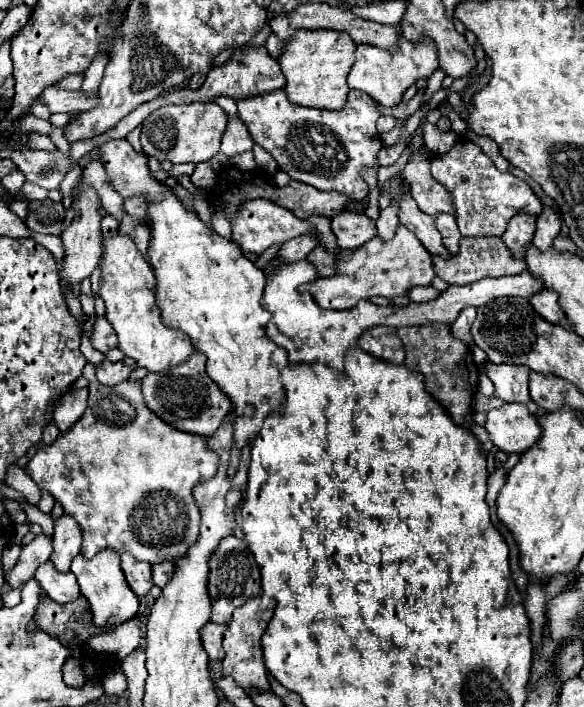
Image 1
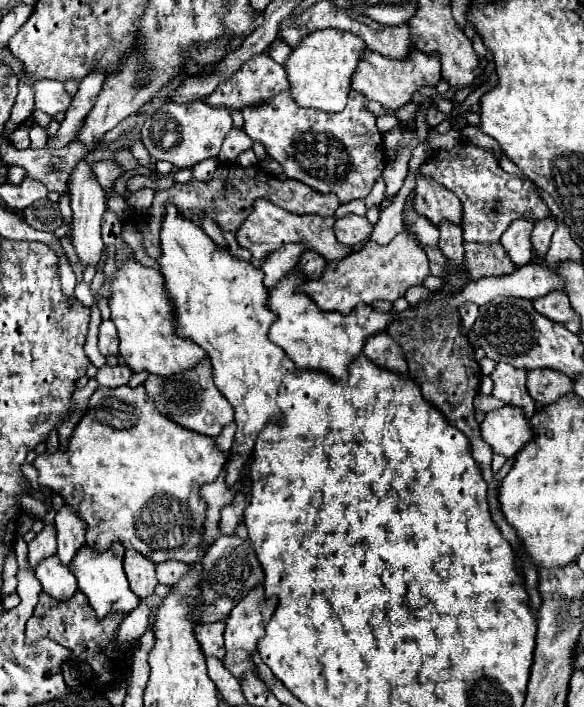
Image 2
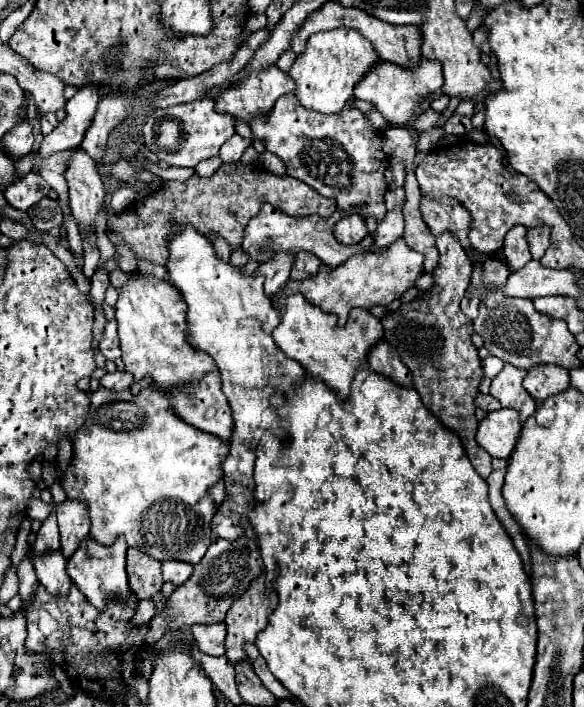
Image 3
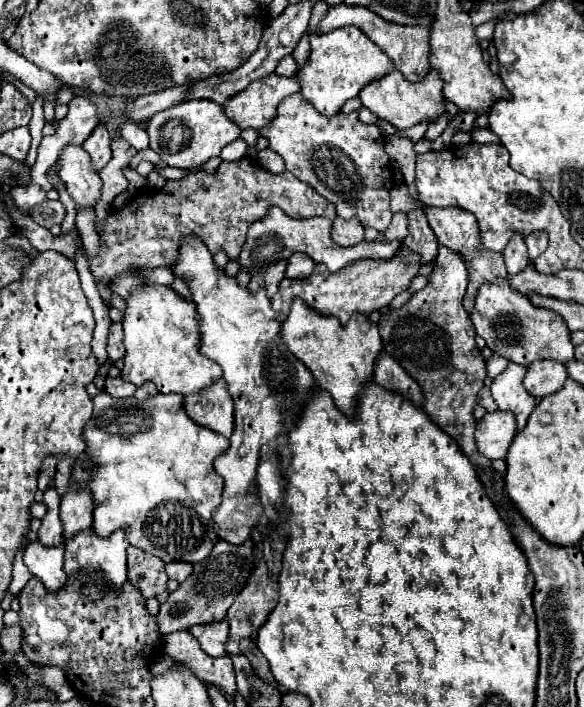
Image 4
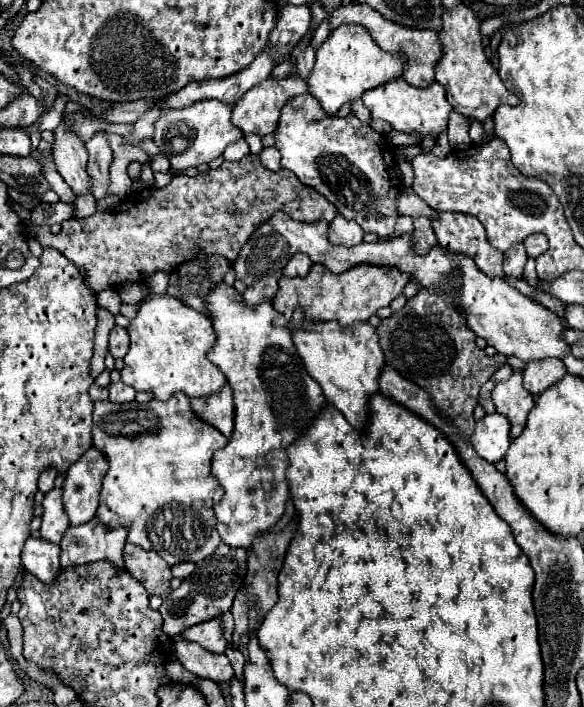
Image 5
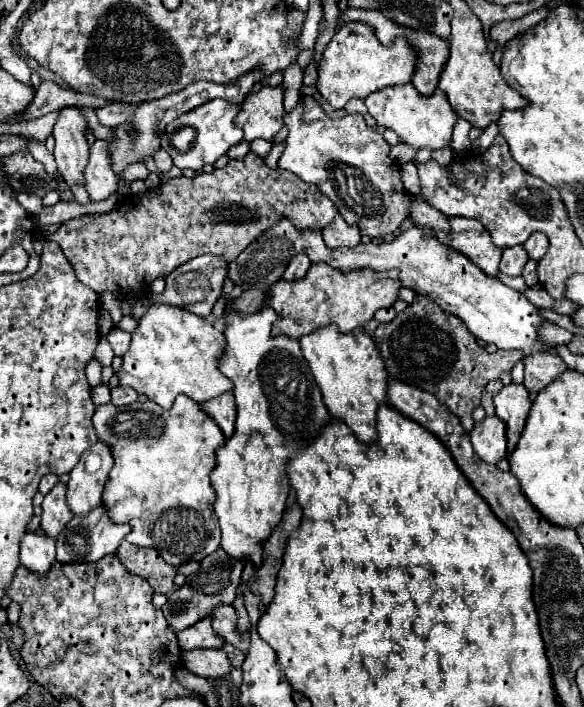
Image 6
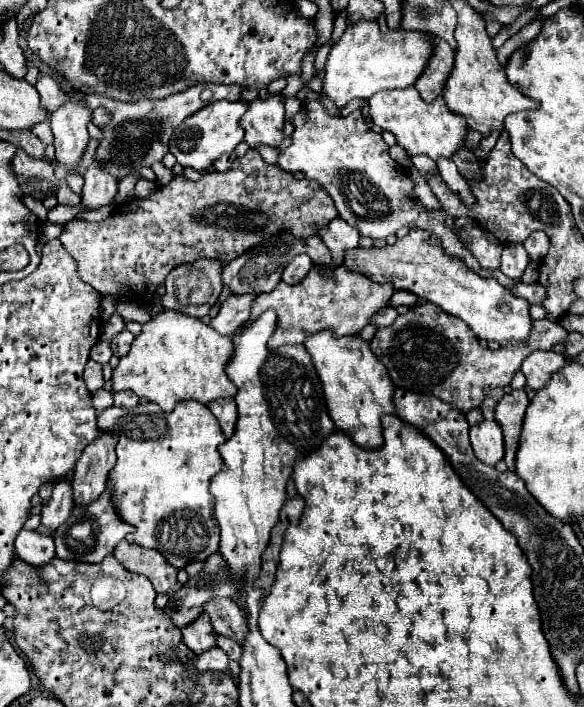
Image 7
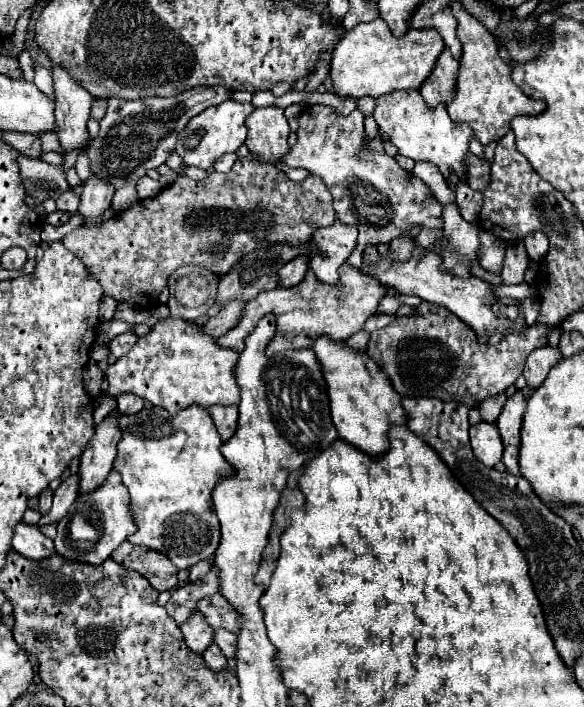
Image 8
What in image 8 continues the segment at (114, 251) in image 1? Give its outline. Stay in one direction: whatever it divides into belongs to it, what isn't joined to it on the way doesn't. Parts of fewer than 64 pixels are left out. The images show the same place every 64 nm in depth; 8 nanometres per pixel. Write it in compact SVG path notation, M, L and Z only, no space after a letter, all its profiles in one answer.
M166 318L160 320L148 336L140 338L126 356L108 366L106 378L110 386L104 394L110 398L136 394L142 400L150 400L154 406L166 408L170 414L176 414L190 404L204 408L212 404L240 404L240 388L234 378L236 362L238 352L220 348L214 338L200 332L198 324L190 324L180 318Z

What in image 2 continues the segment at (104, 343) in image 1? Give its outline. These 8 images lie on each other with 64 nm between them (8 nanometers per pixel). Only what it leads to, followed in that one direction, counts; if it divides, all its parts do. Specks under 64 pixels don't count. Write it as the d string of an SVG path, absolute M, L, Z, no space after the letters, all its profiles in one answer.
M104 320L100 324L100 352L104 356L118 356L118 332L112 320Z

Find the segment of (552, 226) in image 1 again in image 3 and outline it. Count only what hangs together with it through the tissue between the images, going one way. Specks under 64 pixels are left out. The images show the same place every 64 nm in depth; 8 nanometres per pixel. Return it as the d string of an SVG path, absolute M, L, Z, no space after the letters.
M540 226L528 232L528 244L530 244L530 252L534 260L540 260L546 252L546 248L550 246L550 228L548 226Z

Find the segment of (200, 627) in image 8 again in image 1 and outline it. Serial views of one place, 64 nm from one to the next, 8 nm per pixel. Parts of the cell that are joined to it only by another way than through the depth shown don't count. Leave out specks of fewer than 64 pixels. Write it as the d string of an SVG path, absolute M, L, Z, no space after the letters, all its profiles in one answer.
M208 622L200 630L200 640L202 640L202 646L208 652L210 660L222 660L224 658L224 650L222 650L224 628L226 628L226 624L212 624L212 622Z

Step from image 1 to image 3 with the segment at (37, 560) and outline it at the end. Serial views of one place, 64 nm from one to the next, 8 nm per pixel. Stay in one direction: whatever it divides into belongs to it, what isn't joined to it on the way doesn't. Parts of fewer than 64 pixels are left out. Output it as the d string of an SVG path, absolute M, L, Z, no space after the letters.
M56 512L42 522L42 528L36 534L36 542L32 544L34 550L46 552L46 550L58 550L60 548L60 534L58 534L58 524L56 524Z

